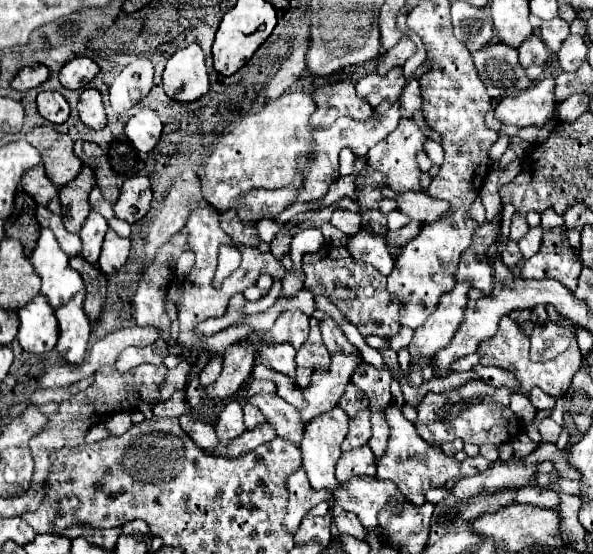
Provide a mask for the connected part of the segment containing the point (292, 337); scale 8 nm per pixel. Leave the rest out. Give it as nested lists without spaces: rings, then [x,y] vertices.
[[[301,310],[281,312],[279,318],[275,320],[273,328],[265,334],[267,334],[267,340],[271,340],[275,344],[289,342],[289,344],[293,344],[295,350],[299,350],[309,336],[309,316],[303,314]]]

